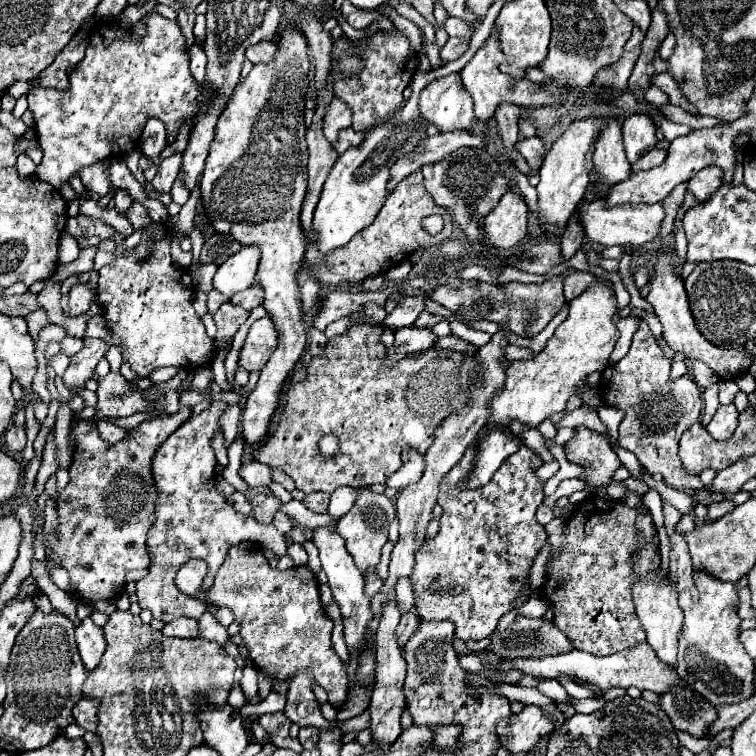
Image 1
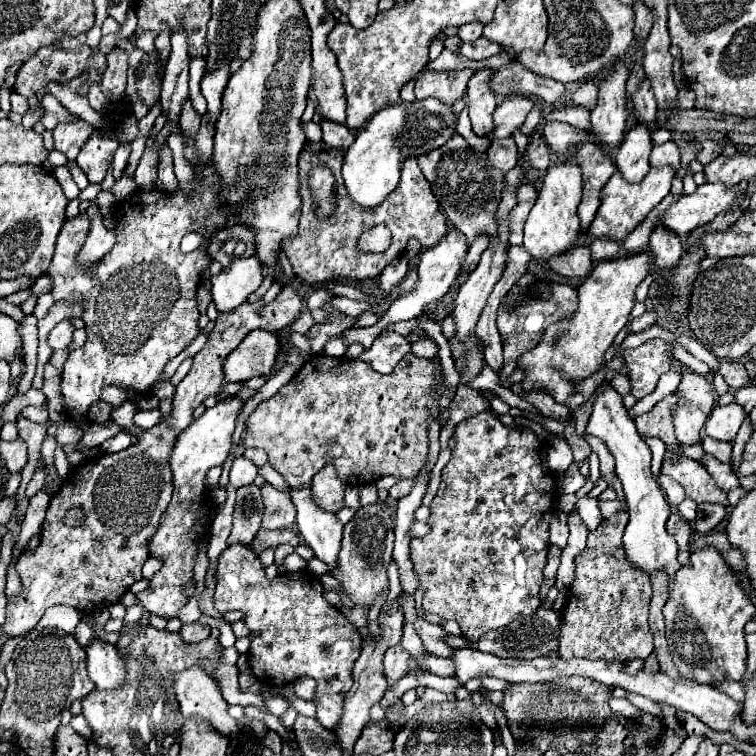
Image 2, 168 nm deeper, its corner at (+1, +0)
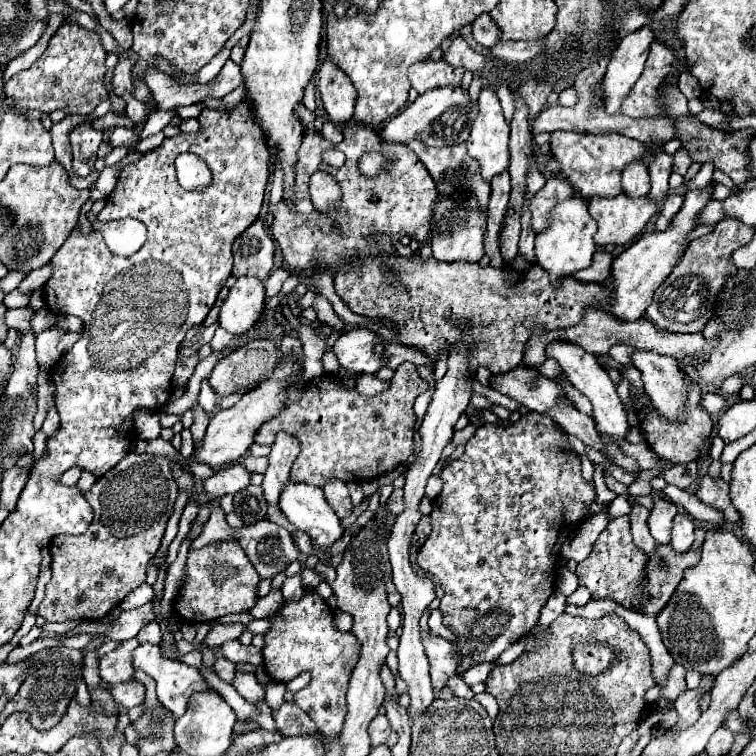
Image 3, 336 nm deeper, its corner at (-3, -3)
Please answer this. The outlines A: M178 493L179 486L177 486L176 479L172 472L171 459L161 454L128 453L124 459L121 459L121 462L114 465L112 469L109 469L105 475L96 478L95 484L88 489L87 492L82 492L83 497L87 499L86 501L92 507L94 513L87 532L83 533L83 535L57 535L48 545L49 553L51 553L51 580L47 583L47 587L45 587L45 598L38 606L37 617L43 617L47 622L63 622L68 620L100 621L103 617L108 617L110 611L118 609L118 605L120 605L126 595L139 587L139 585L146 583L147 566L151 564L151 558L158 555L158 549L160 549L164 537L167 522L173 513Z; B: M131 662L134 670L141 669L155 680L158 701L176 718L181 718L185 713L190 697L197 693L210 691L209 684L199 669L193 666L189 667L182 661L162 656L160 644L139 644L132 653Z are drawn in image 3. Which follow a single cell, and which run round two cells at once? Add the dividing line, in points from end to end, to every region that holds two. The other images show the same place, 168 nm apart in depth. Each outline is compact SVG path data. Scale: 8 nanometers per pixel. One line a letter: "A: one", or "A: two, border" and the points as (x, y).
A: one
B: one

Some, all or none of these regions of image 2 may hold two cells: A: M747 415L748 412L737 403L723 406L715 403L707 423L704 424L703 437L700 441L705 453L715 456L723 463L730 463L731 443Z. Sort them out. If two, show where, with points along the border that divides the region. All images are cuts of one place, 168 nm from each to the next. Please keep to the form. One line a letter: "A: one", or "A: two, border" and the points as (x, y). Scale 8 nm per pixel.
A: two, border (703, 435), (708, 435), (714, 439), (722, 439), (730, 443)

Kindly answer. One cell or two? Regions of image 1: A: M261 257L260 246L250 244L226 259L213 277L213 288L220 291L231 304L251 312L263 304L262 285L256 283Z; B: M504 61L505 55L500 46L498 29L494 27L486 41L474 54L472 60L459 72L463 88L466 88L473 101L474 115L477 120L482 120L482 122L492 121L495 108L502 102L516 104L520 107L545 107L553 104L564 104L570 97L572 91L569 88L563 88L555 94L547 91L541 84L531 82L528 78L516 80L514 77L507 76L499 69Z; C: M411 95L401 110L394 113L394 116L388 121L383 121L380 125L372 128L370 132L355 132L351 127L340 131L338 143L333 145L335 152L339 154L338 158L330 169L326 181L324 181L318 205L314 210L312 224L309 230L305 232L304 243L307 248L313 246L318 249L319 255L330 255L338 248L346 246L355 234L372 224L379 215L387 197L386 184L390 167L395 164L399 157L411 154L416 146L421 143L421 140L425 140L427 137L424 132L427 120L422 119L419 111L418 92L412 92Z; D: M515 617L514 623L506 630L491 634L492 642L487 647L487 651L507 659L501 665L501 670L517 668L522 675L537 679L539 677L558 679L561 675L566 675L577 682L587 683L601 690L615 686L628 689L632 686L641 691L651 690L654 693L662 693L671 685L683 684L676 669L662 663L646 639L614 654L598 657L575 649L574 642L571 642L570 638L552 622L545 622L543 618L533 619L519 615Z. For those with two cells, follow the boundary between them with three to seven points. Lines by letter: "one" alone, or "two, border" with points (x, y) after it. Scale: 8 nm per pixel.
A: two, border (255, 282), (242, 291), (238, 291), (230, 300)
B: one
C: two, border (366, 133), (359, 146), (349, 148), (339, 155)
D: two, border (575, 649), (566, 653), (538, 658), (521, 656), (507, 659)

